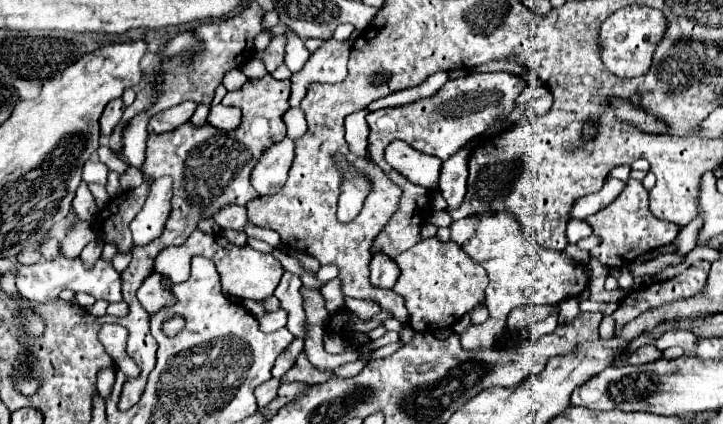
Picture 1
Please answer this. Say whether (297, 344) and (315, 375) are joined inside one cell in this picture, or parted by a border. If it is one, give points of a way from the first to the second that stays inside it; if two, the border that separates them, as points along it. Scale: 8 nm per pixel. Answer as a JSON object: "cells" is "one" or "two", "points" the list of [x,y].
{"cells":"two","points":[[280,380],[283,374],[288,369],[291,369],[291,366],[294,366],[298,355],[304,351]]}

